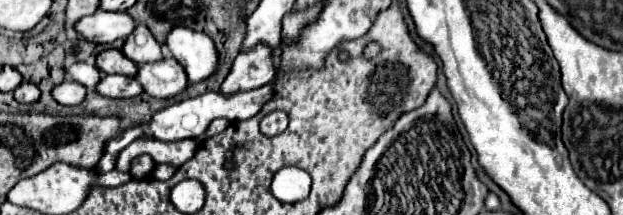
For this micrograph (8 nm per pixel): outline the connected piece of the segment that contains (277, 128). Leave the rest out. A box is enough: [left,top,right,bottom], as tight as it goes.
[260,111,288,137]

